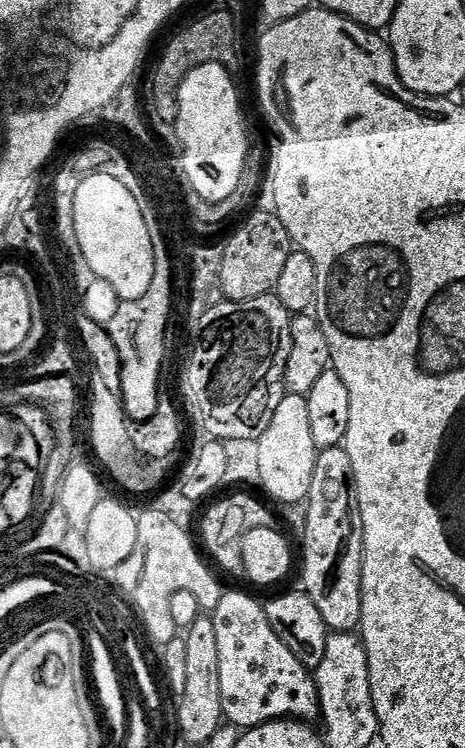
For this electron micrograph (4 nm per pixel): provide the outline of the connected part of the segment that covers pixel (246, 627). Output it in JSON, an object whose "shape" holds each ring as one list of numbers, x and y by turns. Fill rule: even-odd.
{"shape":[[225,591,216,610,211,613,211,618,214,622,216,637,218,637,218,686,222,690,222,710,224,711,224,720,227,723,236,725,237,729,247,730,257,728,260,724,268,724,271,720,291,718,301,722,312,722,321,715,315,675,306,666,302,666,302,662,298,662,298,658,294,658,294,654,290,654,290,650,286,650,286,642,282,642,282,638,278,638,278,634,274,634,274,626,270,626,270,622,264,613,264,604,261,601,256,601,254,597,247,596,244,592]]}

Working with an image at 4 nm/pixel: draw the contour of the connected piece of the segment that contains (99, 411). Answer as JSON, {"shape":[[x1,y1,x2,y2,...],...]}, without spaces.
{"shape":[[115,391,98,393,92,404,92,448,100,459,99,467,104,467,112,475,113,482,132,496,158,491,172,472,171,459,141,456,132,441,132,429,125,417,122,401]]}

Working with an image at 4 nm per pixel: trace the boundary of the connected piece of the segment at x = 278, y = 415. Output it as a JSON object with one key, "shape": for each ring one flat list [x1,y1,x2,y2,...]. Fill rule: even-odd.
{"shape":[[285,394,282,402,278,402,278,410,274,410,274,418,270,418,270,426,266,426,266,434,255,441,254,448,256,472,260,475,261,486,264,487,263,495,269,501,277,500,280,504,303,505,310,494,310,482,314,479,314,462,318,451,310,430,307,396]]}

